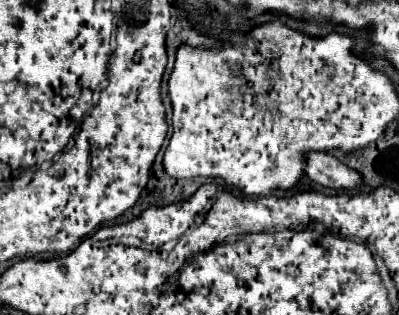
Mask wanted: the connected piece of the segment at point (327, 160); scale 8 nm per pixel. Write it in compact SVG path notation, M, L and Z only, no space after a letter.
M308 152L304 174L310 180L336 190L360 186L360 180L362 180L360 174L352 172L348 166L344 166L342 162L338 162L334 156L326 152Z

